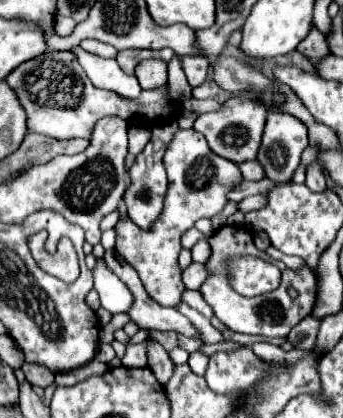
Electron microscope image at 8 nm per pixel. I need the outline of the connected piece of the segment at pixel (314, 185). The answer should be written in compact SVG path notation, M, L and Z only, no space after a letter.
M311 162L309 166L307 166L307 188L311 188L311 190L315 190L315 192L321 192L321 190L325 190L327 188L327 184L325 184L325 174L323 174L323 168L321 168L321 164L315 164L315 162Z

